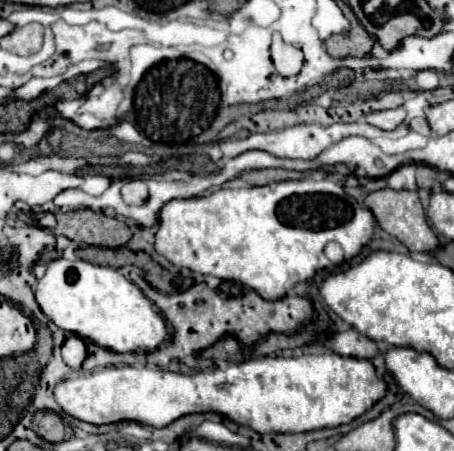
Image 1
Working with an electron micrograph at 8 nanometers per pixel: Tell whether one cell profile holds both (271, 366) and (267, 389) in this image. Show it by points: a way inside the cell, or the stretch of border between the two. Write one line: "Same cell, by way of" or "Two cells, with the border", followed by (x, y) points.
Same cell, by way of (266, 378)

